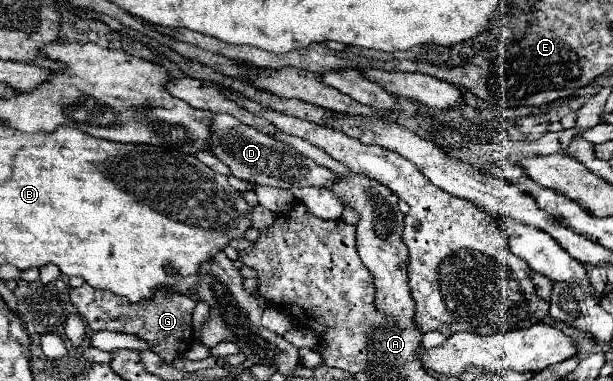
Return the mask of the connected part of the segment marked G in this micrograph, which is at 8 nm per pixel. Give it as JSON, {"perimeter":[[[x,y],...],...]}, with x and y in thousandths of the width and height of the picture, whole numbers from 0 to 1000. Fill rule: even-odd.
{"perimeter":[[[134,745],[131,756],[114,756],[117,798],[127,824],[144,845],[150,866],[186,866],[222,877],[245,903],[245,919],[261,929],[268,950],[281,950],[287,934],[297,934],[316,903],[313,871],[313,814],[320,787],[284,787],[271,766],[254,766],[248,787],[232,787],[225,798],[209,793],[202,777],[183,777],[179,761],[157,761],[147,745]]]}

